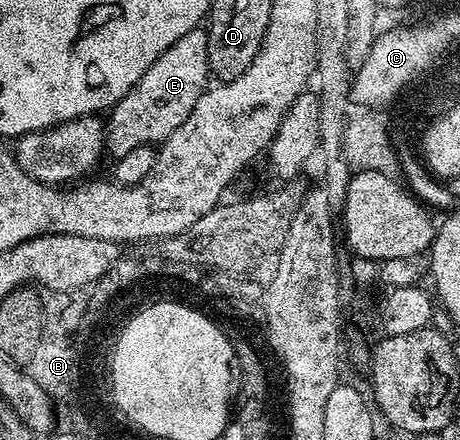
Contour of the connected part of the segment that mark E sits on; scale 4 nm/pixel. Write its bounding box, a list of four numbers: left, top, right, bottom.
[106,29,210,160]

